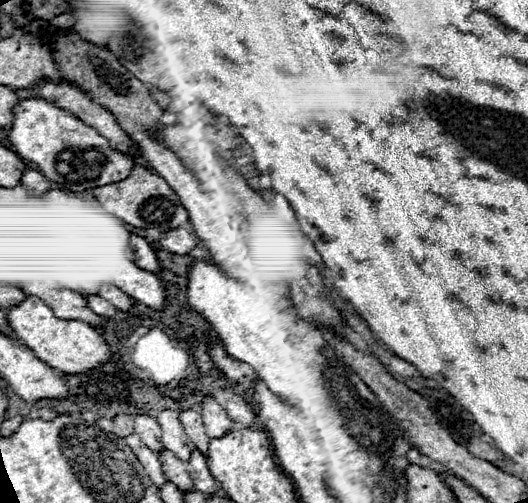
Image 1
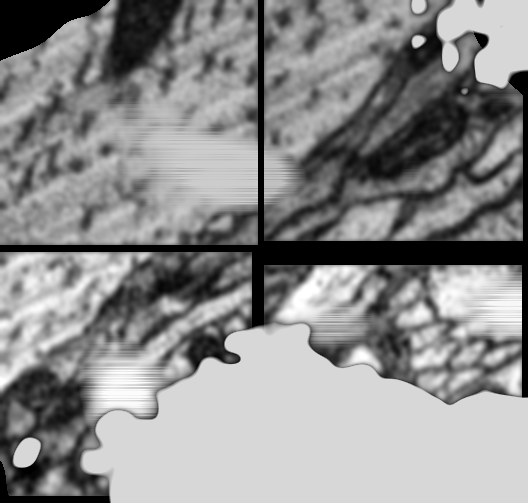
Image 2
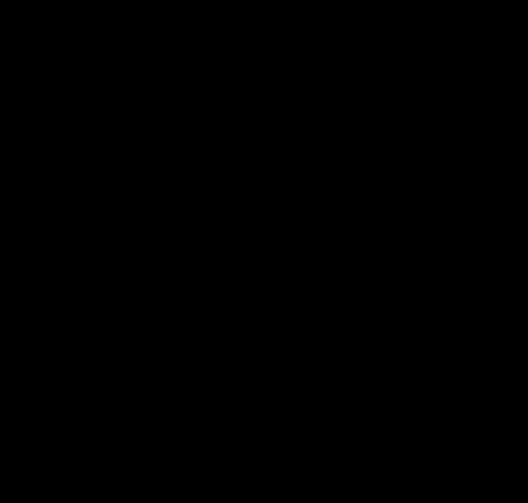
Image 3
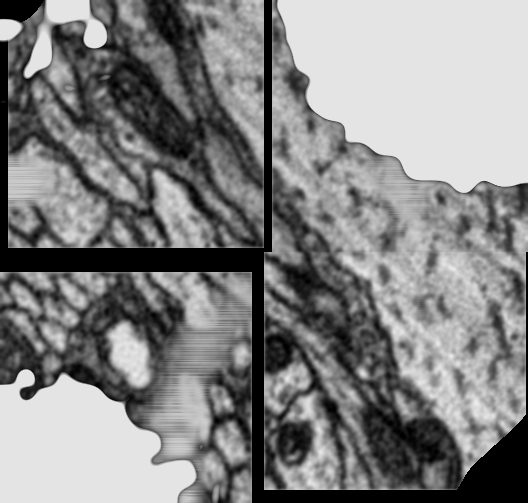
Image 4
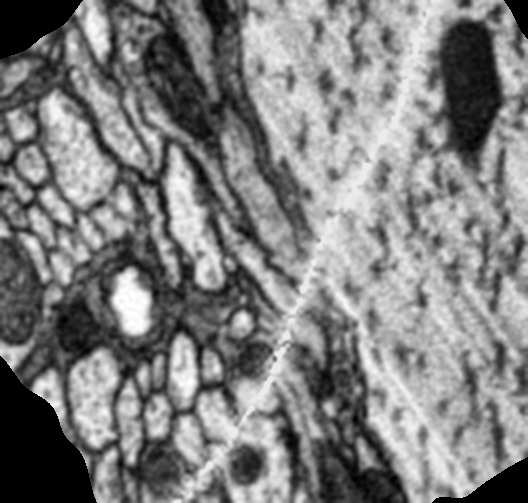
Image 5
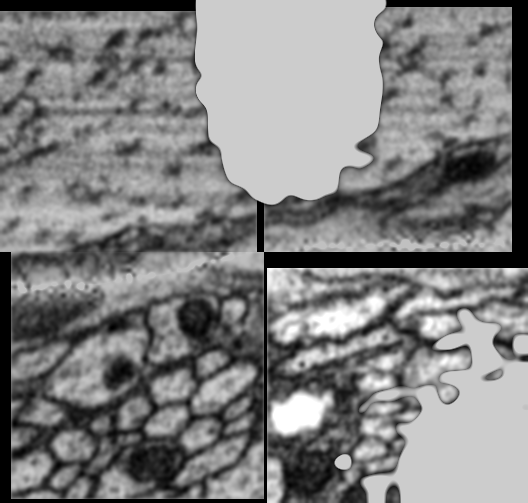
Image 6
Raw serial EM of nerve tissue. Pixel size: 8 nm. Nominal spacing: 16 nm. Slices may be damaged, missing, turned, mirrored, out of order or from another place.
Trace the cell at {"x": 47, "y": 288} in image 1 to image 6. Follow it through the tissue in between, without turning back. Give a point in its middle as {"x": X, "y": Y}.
{"x": 226, "y": 453}

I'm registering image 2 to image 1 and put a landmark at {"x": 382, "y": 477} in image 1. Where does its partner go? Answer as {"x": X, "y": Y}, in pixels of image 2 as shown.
{"x": 490, "y": 114}

